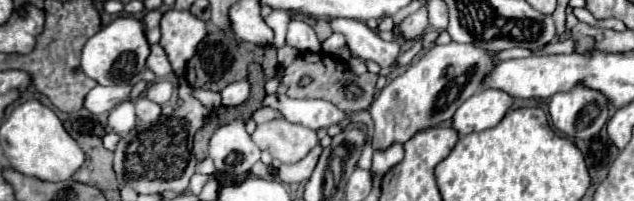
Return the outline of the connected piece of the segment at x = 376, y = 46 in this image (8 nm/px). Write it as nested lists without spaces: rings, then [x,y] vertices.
[[[335,18],[331,20],[331,28],[335,32],[345,34],[347,44],[351,52],[359,58],[367,58],[377,62],[379,66],[387,68],[395,64],[401,46],[397,42],[385,42],[381,40],[373,30],[369,30],[363,22],[359,20],[347,20],[347,18]]]

